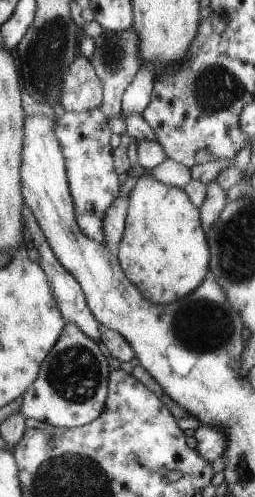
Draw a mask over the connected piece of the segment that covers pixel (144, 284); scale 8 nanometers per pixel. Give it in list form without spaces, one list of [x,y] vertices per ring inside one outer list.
[[[144,174],[128,195],[128,212],[117,257],[124,274],[152,303],[169,304],[194,292],[207,277],[209,241],[206,241],[201,211],[187,192]]]

